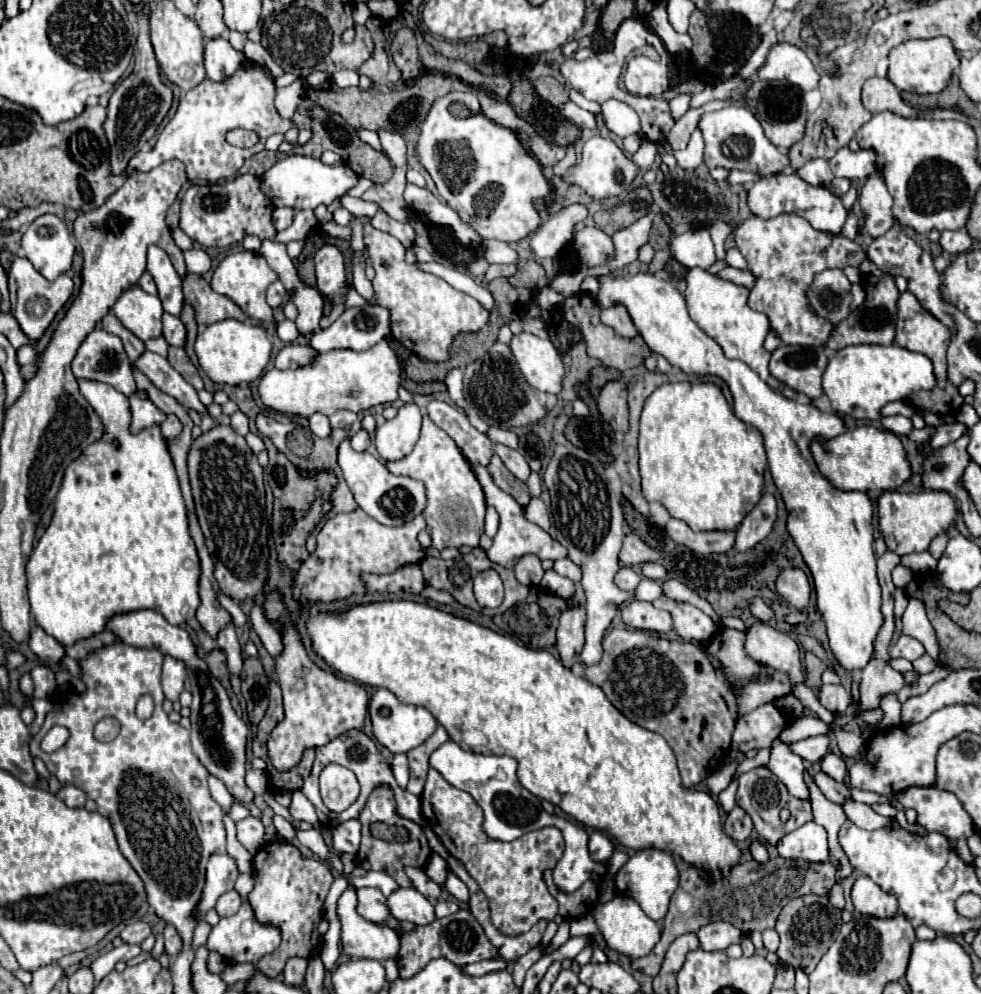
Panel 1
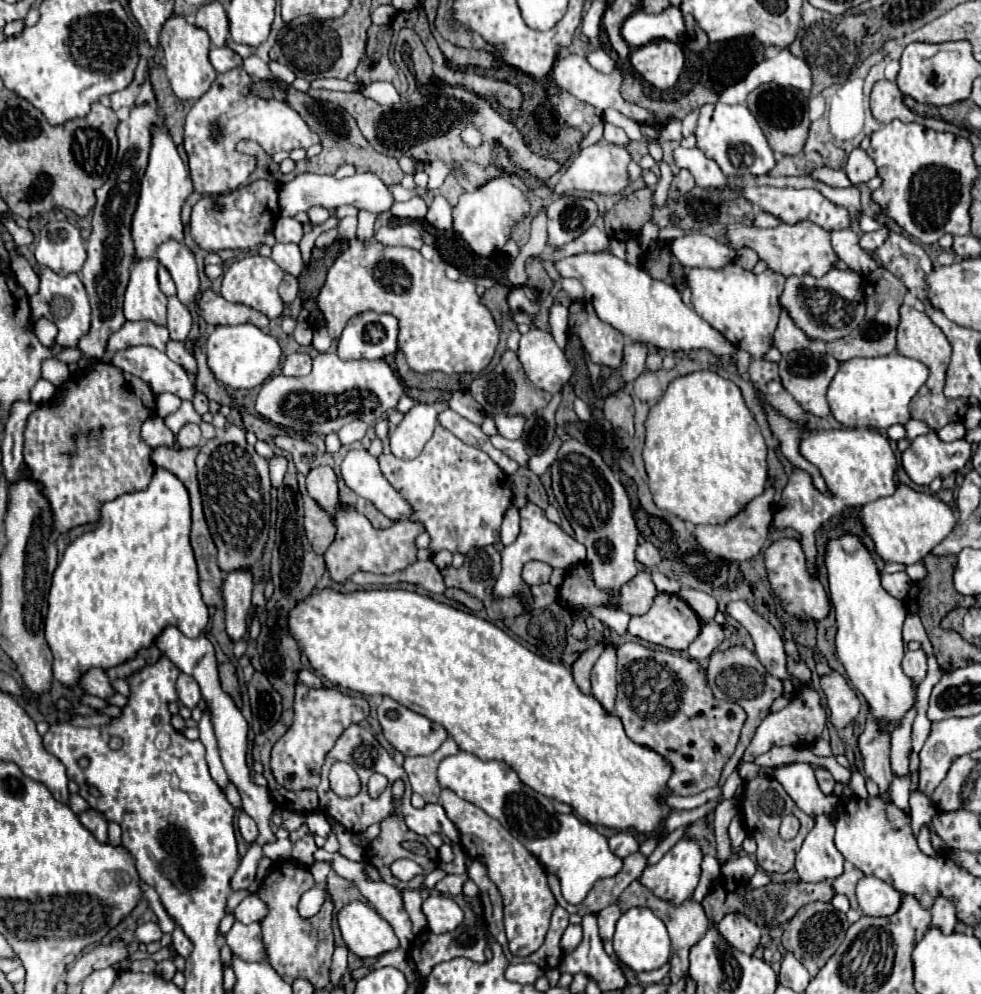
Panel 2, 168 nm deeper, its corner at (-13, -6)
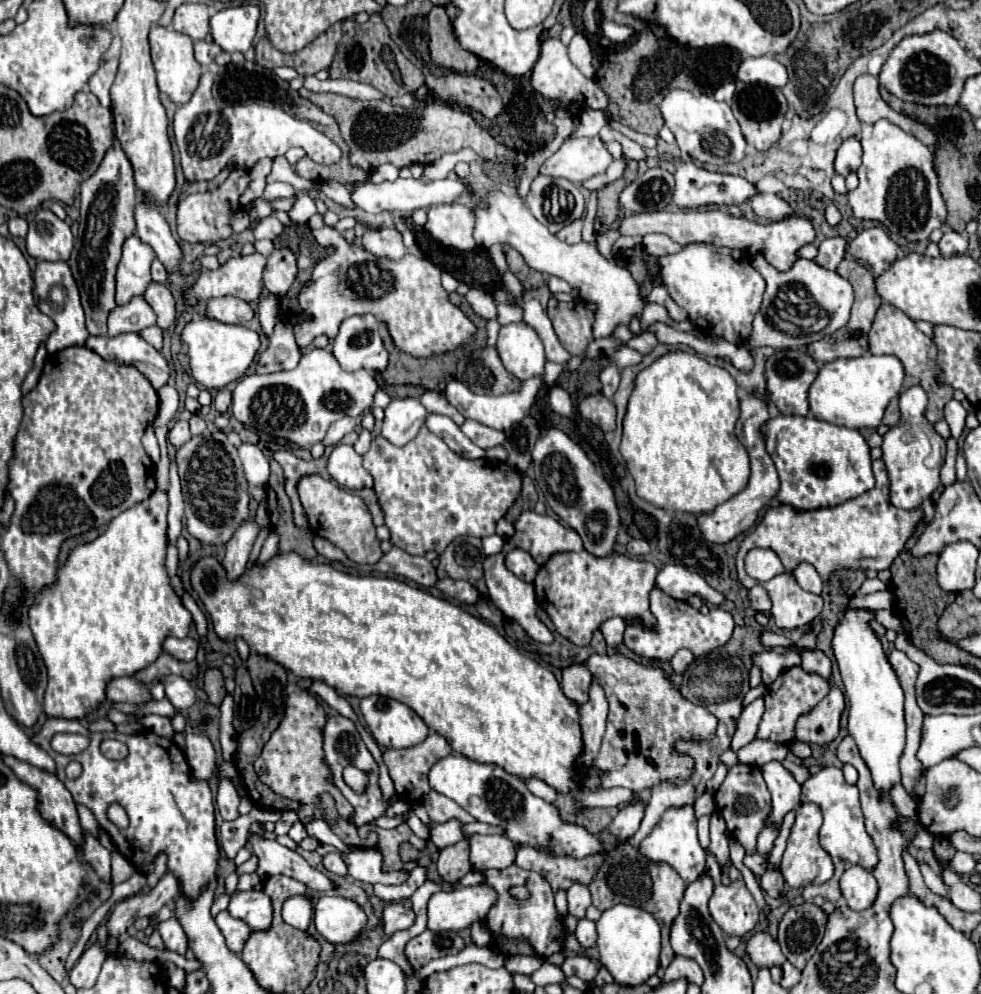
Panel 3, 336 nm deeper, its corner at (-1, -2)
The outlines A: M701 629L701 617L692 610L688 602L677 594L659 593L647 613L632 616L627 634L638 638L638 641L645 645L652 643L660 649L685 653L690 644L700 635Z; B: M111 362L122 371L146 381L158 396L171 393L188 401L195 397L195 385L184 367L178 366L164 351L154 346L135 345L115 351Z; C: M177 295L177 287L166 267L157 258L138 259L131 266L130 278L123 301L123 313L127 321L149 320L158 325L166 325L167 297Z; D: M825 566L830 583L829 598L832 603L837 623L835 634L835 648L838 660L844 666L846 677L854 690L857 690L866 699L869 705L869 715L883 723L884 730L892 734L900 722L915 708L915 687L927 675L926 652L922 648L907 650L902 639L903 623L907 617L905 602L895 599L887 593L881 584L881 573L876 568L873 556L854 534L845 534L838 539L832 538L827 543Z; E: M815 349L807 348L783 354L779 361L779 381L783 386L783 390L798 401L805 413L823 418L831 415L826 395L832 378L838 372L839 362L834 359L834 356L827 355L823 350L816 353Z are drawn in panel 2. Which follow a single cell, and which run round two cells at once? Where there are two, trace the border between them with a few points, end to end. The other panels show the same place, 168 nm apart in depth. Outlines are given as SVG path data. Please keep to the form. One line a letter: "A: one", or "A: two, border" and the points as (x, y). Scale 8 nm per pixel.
A: one
B: one
C: two, border (159, 264), (157, 270), (158, 286), (167, 296)
D: two, border (906, 649), (900, 663), (901, 669), (914, 687)
E: one

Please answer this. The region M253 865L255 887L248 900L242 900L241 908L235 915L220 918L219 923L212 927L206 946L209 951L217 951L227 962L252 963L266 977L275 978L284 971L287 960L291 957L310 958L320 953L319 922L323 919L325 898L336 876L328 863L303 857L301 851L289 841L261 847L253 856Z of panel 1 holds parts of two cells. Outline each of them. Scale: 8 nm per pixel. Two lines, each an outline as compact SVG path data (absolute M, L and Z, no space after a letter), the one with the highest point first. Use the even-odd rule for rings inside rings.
M289 841L277 842L259 849L253 856L255 887L248 897L257 920L272 924L281 931L281 945L273 953L264 955L256 963L260 973L275 978L284 971L291 957L313 957L320 953L319 922L324 916L325 898L336 876L329 864L322 860L303 857Z
M242 900L241 908L235 915L220 918L219 923L212 927L206 946L209 951L217 951L227 962L256 965L264 955L269 955L277 950L281 941L281 931L278 927L257 920L249 901Z

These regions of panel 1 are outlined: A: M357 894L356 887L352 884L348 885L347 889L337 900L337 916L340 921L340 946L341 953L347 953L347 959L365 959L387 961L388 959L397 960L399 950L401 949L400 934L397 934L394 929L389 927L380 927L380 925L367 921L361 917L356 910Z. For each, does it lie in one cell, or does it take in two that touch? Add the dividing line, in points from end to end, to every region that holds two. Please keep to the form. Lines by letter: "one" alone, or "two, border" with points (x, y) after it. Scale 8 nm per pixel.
A: one

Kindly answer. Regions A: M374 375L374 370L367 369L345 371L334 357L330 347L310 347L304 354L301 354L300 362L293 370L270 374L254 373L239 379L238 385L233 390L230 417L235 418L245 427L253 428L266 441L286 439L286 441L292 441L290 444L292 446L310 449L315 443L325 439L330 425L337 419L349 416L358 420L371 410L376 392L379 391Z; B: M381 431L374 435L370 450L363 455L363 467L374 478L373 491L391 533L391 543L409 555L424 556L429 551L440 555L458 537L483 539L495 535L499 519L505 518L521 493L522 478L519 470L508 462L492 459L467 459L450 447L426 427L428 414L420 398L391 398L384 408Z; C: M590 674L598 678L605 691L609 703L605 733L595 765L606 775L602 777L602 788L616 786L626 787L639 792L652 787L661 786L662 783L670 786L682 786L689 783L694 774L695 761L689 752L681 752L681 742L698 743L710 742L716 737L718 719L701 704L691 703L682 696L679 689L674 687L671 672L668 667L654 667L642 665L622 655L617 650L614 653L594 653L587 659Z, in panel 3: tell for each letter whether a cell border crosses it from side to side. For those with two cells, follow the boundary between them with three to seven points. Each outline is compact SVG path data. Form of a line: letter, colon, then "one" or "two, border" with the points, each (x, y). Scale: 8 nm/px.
A: one
B: two, border (425, 424), (402, 446), (395, 446), (378, 434)
C: one

